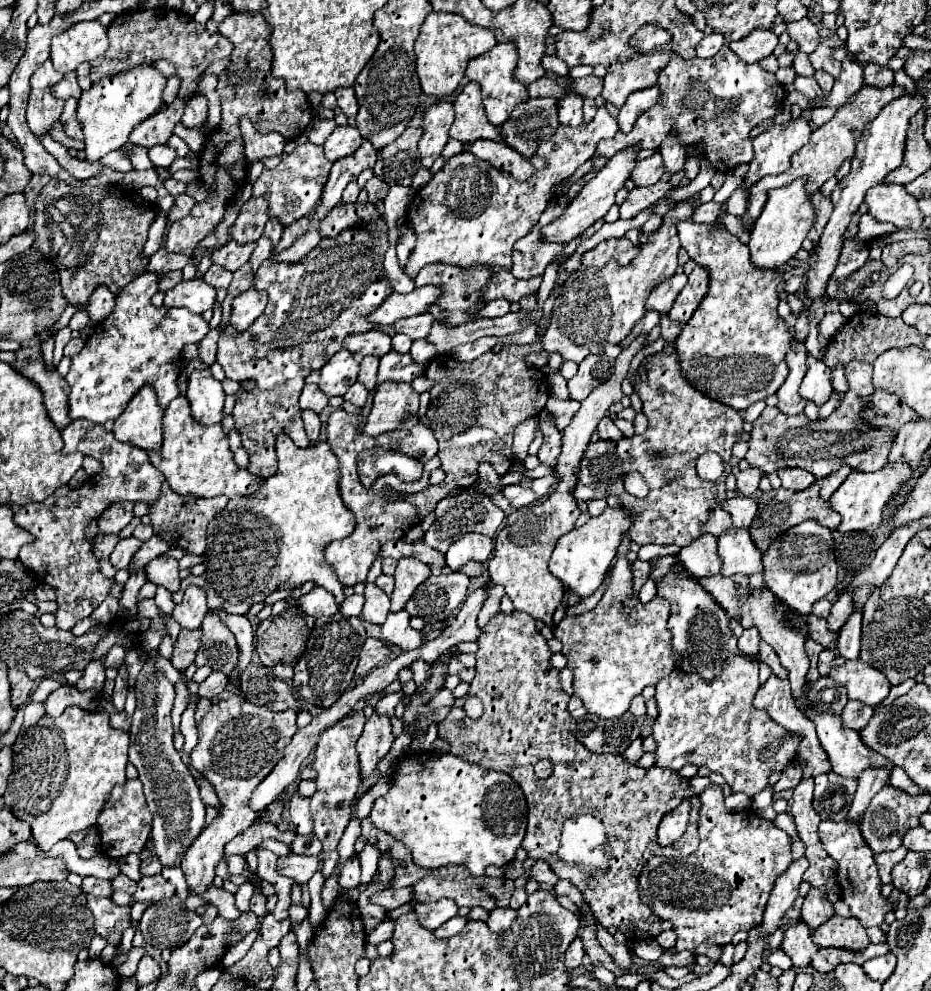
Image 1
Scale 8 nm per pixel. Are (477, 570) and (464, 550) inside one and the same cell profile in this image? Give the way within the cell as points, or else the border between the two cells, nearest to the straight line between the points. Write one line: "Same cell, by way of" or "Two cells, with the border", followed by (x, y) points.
Two cells, with the border (458, 571), (459, 567), (462, 567), (464, 564), (466, 564), (466, 562), (469, 562), (470, 560), (475, 560), (476, 562), (483, 562), (486, 564)

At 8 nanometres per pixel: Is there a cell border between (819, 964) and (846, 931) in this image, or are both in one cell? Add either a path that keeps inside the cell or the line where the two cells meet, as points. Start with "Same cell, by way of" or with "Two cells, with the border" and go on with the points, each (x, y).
Two cells, with the border (819, 948), (834, 947), (862, 951), (865, 950), (871, 943)

